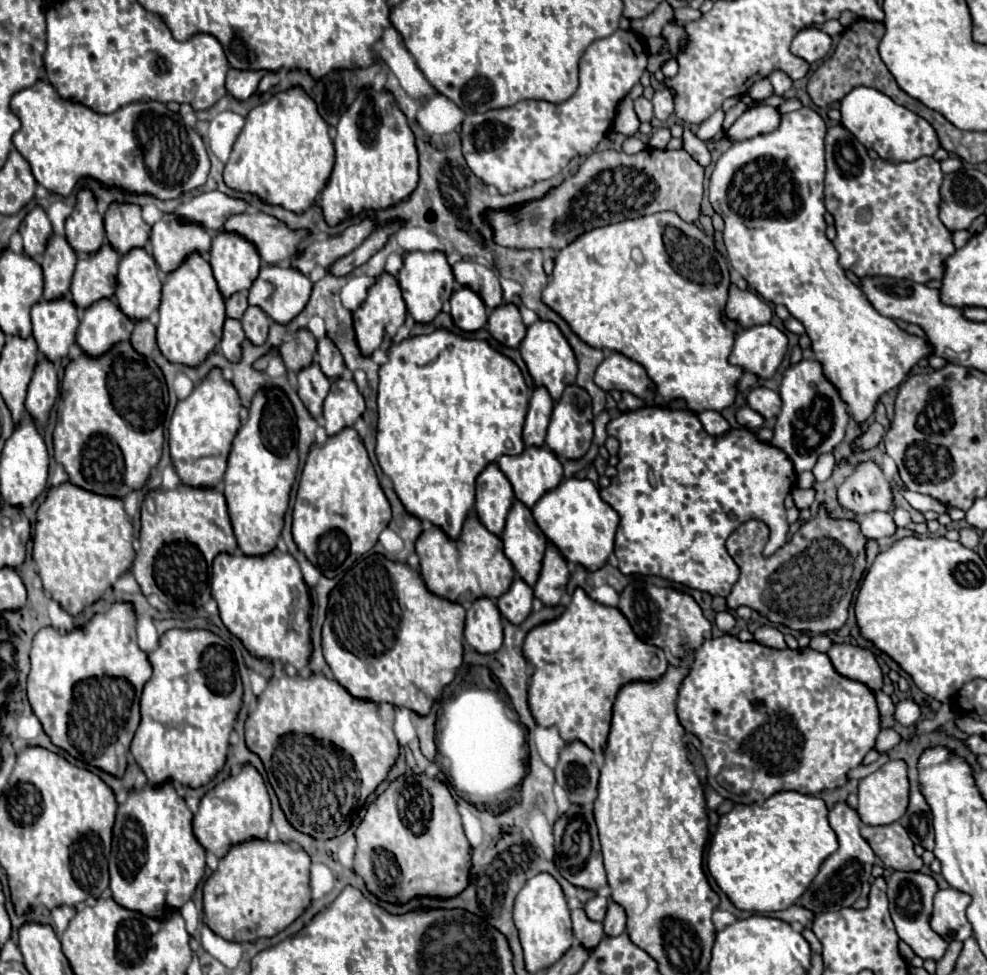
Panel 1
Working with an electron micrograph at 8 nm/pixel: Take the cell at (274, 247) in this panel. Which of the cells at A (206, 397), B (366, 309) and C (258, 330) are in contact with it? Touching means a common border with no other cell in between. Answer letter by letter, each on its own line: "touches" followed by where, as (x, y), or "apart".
A: apart
B: apart
C: apart

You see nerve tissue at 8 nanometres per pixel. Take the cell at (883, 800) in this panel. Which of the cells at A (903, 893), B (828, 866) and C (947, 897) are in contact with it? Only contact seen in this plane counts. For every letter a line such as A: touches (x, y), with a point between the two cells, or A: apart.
A: apart
B: touches (859, 817)
C: apart

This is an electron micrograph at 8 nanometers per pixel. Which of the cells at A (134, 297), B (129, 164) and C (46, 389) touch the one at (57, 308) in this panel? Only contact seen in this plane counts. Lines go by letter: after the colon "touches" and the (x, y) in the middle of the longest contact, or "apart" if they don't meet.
A: apart
B: apart
C: touches (47, 360)

